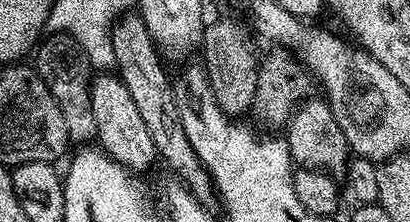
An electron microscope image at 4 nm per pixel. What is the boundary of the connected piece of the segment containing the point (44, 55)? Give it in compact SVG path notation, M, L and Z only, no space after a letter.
M50 33L39 40L33 50L32 66L40 79L46 81L48 90L59 104L63 112L64 122L71 142L90 143L98 136L96 119L92 116L92 103L90 102L90 83L92 80L92 66L88 55L72 39L69 33Z

